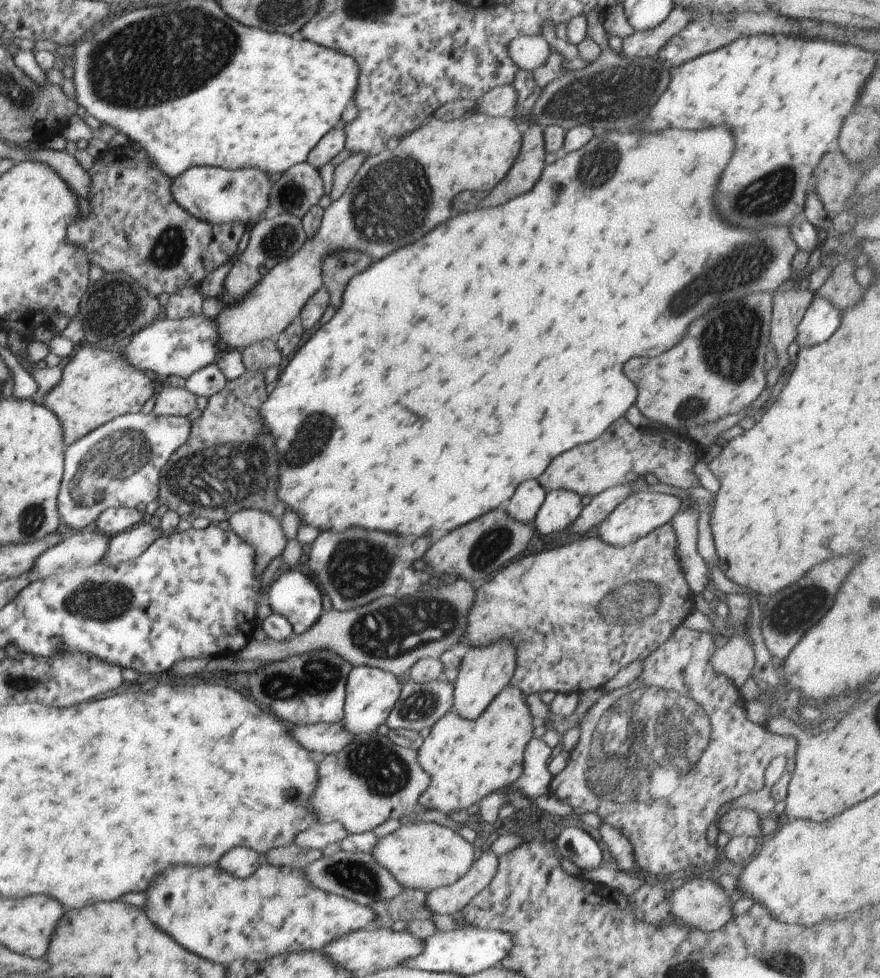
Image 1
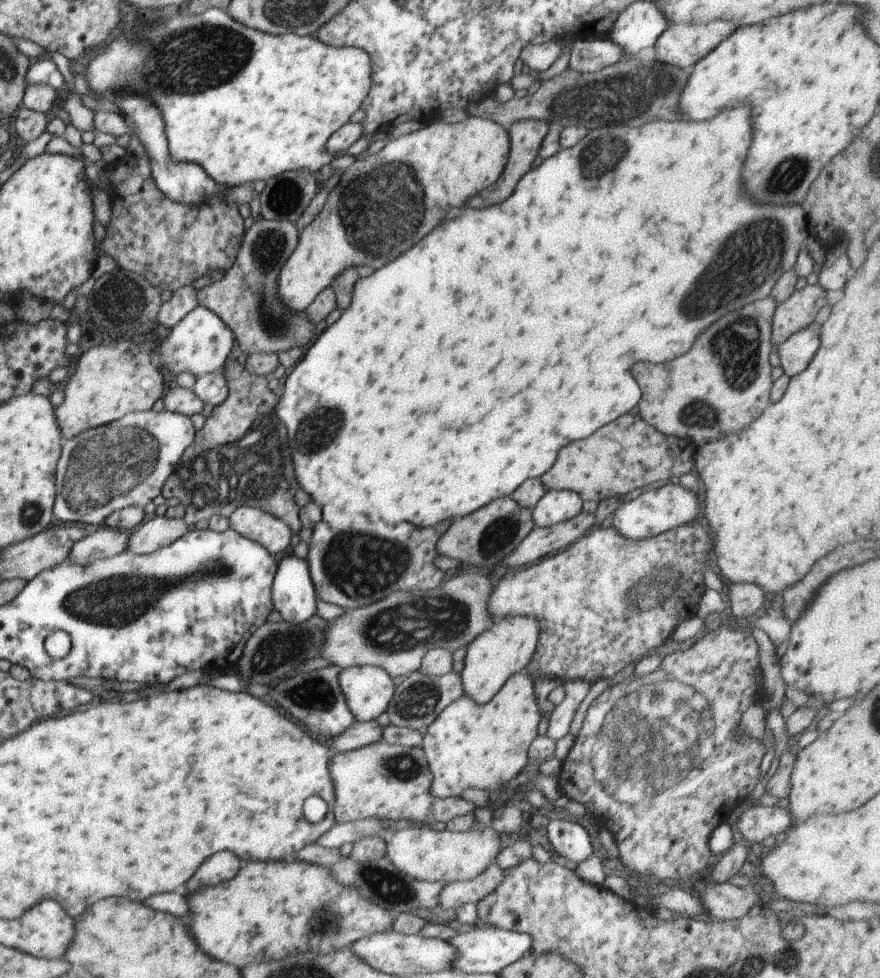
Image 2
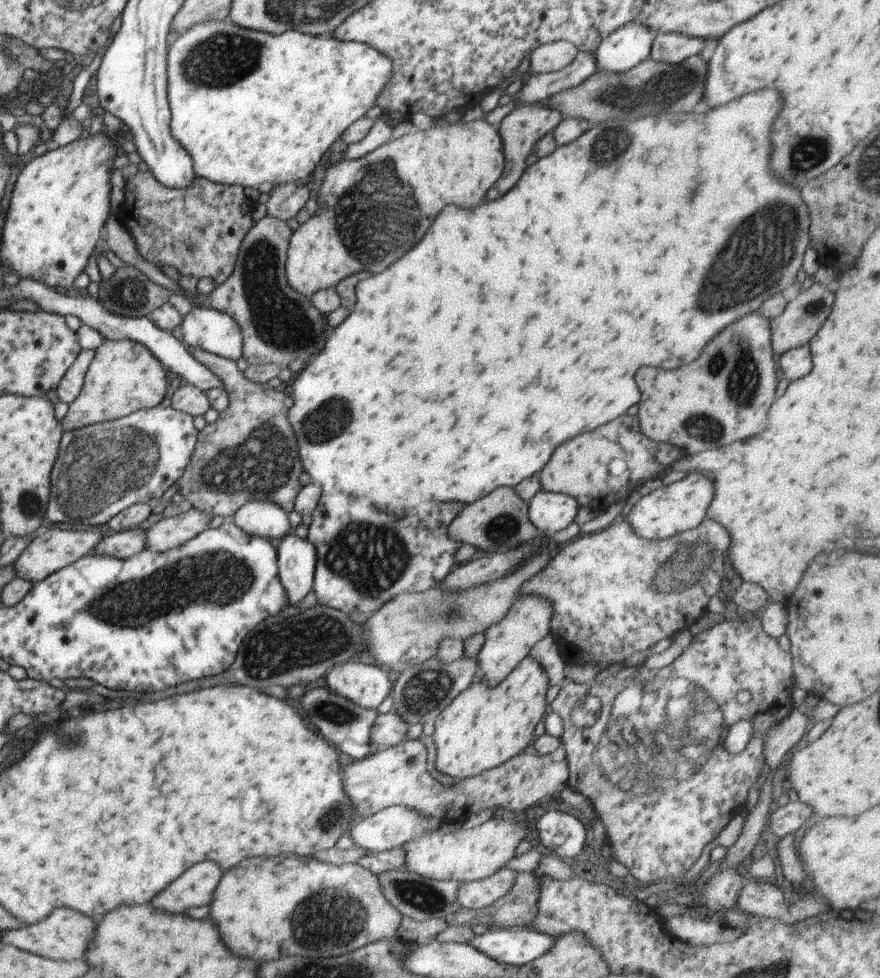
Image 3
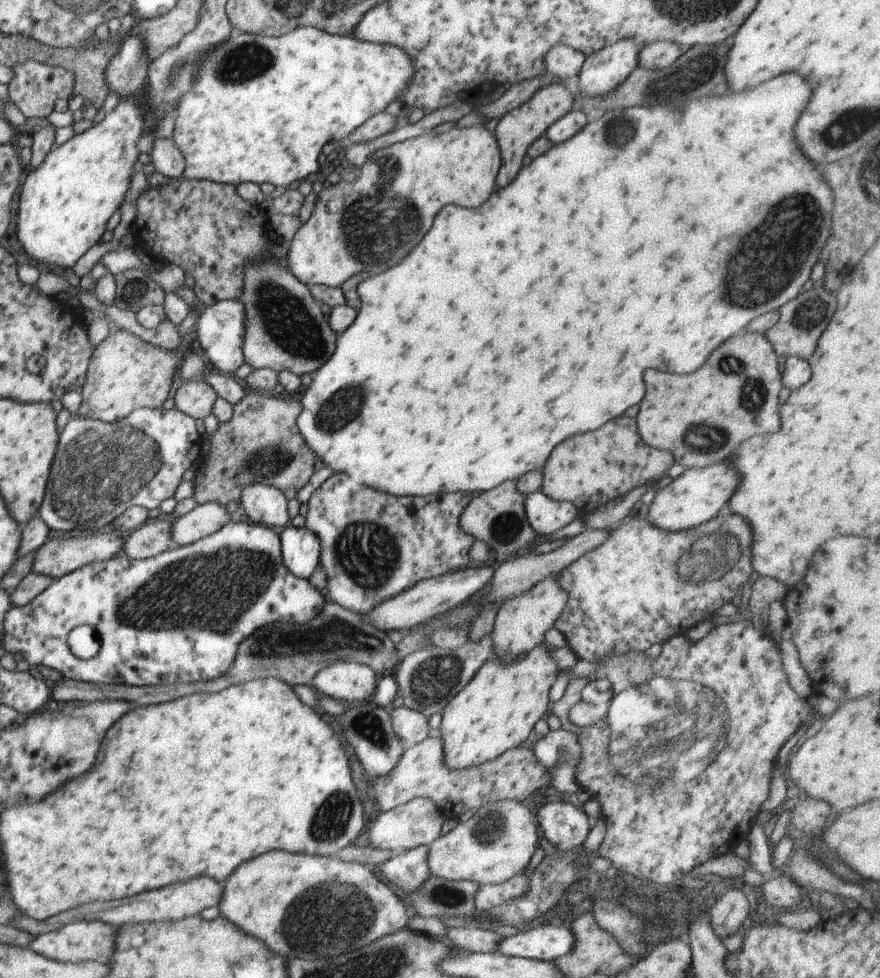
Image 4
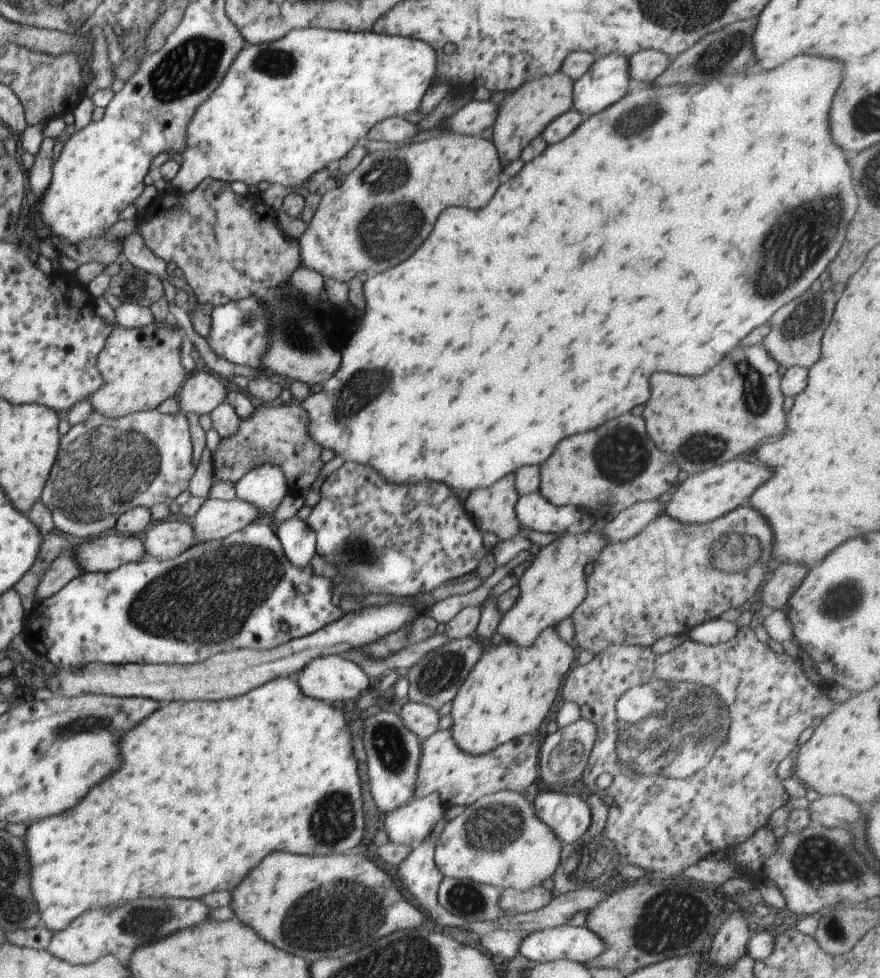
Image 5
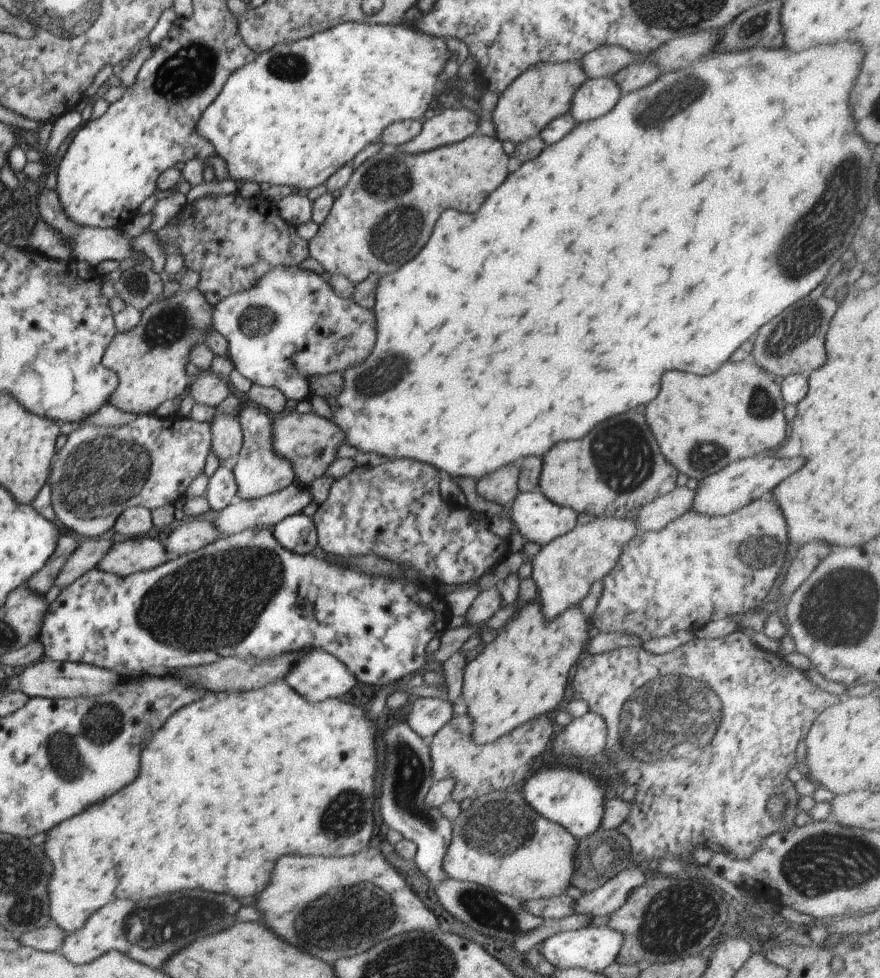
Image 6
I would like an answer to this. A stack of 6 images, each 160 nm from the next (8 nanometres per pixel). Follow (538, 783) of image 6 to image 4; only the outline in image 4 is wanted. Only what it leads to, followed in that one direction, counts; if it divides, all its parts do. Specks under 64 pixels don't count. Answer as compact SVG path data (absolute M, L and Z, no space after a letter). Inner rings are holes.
M565 801L546 803L539 809L536 821L549 843L561 851L580 848L593 825L582 806Z

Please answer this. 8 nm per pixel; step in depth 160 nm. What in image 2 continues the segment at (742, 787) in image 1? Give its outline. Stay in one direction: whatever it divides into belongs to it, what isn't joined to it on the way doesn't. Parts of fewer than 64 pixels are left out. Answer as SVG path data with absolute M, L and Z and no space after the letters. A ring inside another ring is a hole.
M720 625L700 637L689 650L681 652L675 645L668 646L656 671L646 680L640 678L642 684L632 681L630 676L624 684L614 684L604 690L590 704L574 746L560 766L558 784L562 796L583 804L593 818L601 822L600 826L614 835L620 851L619 866L626 866L642 876L672 881L694 876L707 868L712 856L708 836L752 794L759 782L762 759L768 752L762 740L736 738L738 722L763 687L758 648L748 628Z

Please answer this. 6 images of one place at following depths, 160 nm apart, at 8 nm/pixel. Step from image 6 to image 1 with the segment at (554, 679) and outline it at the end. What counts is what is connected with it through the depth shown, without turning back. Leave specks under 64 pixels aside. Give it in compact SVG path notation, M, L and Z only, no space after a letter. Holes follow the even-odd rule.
M508 685L495 700L492 700L478 720L462 720L456 712L451 710L432 726L430 734L424 738L416 754L420 768L430 776L430 785L419 799L420 809L438 810L450 816L452 812L467 810L492 792L510 787L512 782L516 782L522 776L524 750L533 740L533 731L536 727L525 698L518 688Z

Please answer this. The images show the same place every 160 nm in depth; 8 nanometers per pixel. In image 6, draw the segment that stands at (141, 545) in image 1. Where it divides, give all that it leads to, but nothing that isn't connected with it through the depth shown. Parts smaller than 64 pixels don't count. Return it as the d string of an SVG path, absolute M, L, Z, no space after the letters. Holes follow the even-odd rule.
M295 480L286 488L279 490L271 495L266 495L257 499L238 499L233 500L226 508L219 510L219 514L214 522L220 534L233 535L246 529L256 527L275 526L281 520L288 518L302 510L313 502L313 496L309 487L304 486L300 480Z

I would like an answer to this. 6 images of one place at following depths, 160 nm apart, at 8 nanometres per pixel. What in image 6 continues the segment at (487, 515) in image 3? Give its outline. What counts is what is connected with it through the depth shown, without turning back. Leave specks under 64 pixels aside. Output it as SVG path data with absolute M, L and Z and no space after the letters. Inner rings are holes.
M515 463L507 464L476 480L477 494L486 501L509 506L519 493L518 481L518 465Z

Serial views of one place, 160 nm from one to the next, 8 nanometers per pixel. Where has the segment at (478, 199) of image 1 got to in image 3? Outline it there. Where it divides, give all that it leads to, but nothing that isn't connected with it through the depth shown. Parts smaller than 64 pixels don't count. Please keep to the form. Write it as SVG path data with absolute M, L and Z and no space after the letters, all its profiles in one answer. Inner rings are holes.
M531 103L520 105L514 108L497 126L498 133L502 138L503 152L505 155L504 172L499 180L496 180L494 188L488 192L488 200L500 198L502 194L506 194L508 190L512 190L512 186L520 180L522 174L527 169L526 160L535 148L535 145L550 132L553 132L558 124L563 120L560 112L556 112L554 108L542 106L542 104Z

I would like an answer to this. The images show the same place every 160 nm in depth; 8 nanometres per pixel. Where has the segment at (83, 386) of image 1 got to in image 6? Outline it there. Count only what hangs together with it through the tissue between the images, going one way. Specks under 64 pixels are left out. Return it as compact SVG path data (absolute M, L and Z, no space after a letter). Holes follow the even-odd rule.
M194 287L186 291L176 291L174 295L158 298L142 311L140 322L128 332L117 333L103 354L102 364L113 370L119 378L119 385L109 398L109 403L124 412L137 415L152 415L162 402L174 400L184 394L190 386L191 378L186 373L186 364L191 362L190 351L200 343L205 344L205 336L213 328L213 305Z

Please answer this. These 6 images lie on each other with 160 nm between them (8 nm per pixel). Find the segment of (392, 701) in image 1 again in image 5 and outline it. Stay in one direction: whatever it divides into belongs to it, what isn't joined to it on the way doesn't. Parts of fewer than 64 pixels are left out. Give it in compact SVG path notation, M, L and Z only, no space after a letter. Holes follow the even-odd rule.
M341 655L315 658L294 678L306 696L328 702L352 700L374 683L362 667Z

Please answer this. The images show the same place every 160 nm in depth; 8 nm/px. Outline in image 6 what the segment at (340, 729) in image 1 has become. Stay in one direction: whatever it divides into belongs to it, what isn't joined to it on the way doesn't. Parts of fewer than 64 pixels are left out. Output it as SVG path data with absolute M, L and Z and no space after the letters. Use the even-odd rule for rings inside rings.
M419 697L411 705L406 723L426 741L454 718L454 708L447 698Z

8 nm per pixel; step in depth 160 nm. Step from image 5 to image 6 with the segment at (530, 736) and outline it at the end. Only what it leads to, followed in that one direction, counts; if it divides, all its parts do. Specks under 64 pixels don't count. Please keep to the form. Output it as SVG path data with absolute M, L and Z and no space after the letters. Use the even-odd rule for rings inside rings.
M544 713L527 722L494 742L478 744L473 739L472 717L455 716L428 741L434 781L453 778L456 786L452 798L459 803L466 798L475 799L489 792L521 786L524 778L536 770L536 758L544 754L554 734L550 714Z

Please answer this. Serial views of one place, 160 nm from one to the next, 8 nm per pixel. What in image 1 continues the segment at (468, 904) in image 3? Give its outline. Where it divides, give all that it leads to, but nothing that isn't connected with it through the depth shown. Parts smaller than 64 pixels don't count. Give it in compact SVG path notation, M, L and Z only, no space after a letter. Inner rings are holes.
M492 850L476 857L474 865L455 884L436 888L426 896L426 908L434 915L458 915L494 878L498 857Z

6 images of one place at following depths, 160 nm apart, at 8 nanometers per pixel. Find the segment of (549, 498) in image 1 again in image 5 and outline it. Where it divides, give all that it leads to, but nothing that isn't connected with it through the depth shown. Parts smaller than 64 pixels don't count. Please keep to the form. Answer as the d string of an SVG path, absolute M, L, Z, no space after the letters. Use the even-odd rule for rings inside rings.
M540 490L522 495L516 502L515 513L522 527L536 530L536 532L546 532L546 534L559 534L574 529L580 523L582 513L578 507L573 505L556 506L548 502L542 496Z

